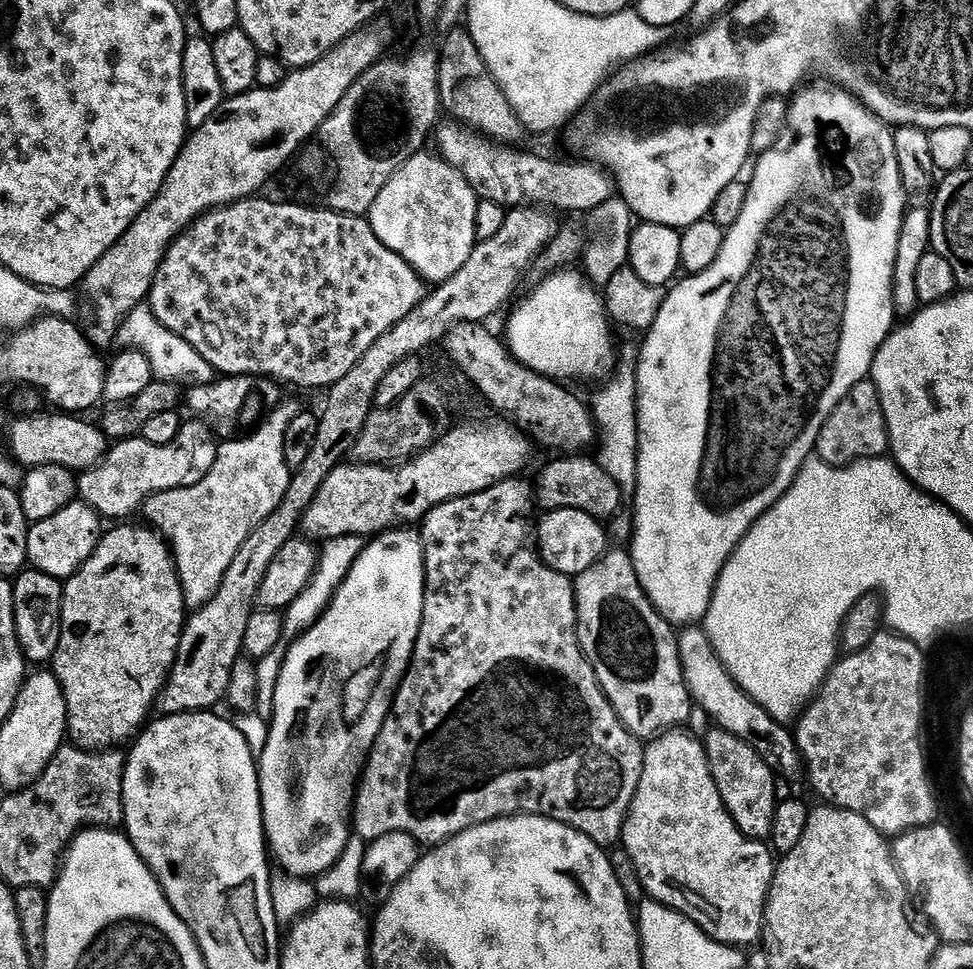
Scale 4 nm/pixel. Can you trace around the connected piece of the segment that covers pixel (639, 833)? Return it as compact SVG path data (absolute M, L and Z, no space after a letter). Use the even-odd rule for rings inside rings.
M669 730L647 743L644 773L628 807L622 848L633 859L641 886L659 904L668 900L668 892L660 892L660 888L672 888L676 876L696 880L692 884L696 892L704 892L704 884L708 888L724 884L724 892L728 892L728 888L740 888L740 880L760 880L770 890L776 864L769 845L750 840L738 830L714 786L703 743L684 731L688 730ZM744 864L752 868L748 876L740 876Z

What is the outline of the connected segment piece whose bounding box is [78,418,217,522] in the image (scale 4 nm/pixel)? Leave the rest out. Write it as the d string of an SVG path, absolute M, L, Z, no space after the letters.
M192 418L189 424L188 421L181 423L178 438L174 438L174 442L166 442L166 446L154 446L154 442L146 442L142 438L113 443L103 460L79 477L79 499L89 504L97 516L109 516L112 522L120 522L131 517L128 516L131 512L137 513L149 496L202 482L214 466L217 449L215 443L208 444L212 440L212 432L204 424L207 423L200 418Z

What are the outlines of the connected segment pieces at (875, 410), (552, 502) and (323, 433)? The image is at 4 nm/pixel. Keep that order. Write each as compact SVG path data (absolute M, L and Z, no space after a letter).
M866 378L854 385L850 394L846 394L846 398L842 398L842 402L838 402L835 410L828 415L818 434L814 452L824 463L835 468L846 468L862 460L883 457L889 448L886 414L882 410L880 395L871 379Z
M564 454L561 460L552 460L534 480L534 500L544 512L554 510L582 510L601 522L608 522L621 511L622 493L618 482L602 470L599 459L587 460L584 454Z
M544 206L515 207L511 209L507 213L505 222L502 223L501 230L494 235L494 238L477 243L473 253L470 254L470 258L467 258L466 264L456 274L439 286L433 287L429 295L421 302L419 308L414 309L412 313L406 315L406 318L394 325L384 336L376 340L372 348L362 356L352 370L344 378L340 379L338 383L331 385L329 389L329 392L331 392L326 402L327 406L324 412L321 411L319 415L318 435L314 440L314 447L310 450L309 457L306 458L302 466L295 469L295 472L291 475L282 502L274 510L274 514L270 514L270 518L266 518L261 522L252 531L250 538L246 538L242 550L238 550L238 554L234 554L234 562L230 562L230 570L226 570L226 574L214 594L214 598L210 602L206 602L202 607L195 609L187 617L184 632L180 636L180 645L176 651L176 661L172 664L172 671L168 673L168 683L160 691L158 708L161 708L159 711L163 715L173 716L179 712L207 712L215 709L217 707L215 704L219 700L221 703L227 697L228 687L230 686L230 674L234 670L234 662L241 659L244 652L246 622L250 622L252 613L257 607L256 595L262 586L262 578L266 578L266 570L270 570L270 562L276 560L276 556L282 550L282 546L286 546L286 542L290 542L297 535L298 527L303 521L304 514L313 504L318 490L321 489L322 482L353 451L354 444L359 438L369 414L375 407L379 383L386 378L386 374L398 362L415 357L417 354L420 354L416 352L422 351L427 344L432 344L435 340L436 343L443 341L444 336L447 335L454 325L458 323L490 321L488 319L515 294L516 287L520 284L520 279L528 272L528 267L531 264L535 265L539 261L540 255L547 248L550 241L555 238L558 231L558 223L556 224L556 220L551 214L553 213Z

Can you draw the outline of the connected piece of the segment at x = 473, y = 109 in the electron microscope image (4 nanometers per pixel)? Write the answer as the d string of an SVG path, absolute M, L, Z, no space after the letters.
M455 27L447 34L439 49L439 92L443 109L453 114L457 121L477 133L502 144L516 144L526 132L524 125L509 106L503 90L498 86L477 49L471 33Z

